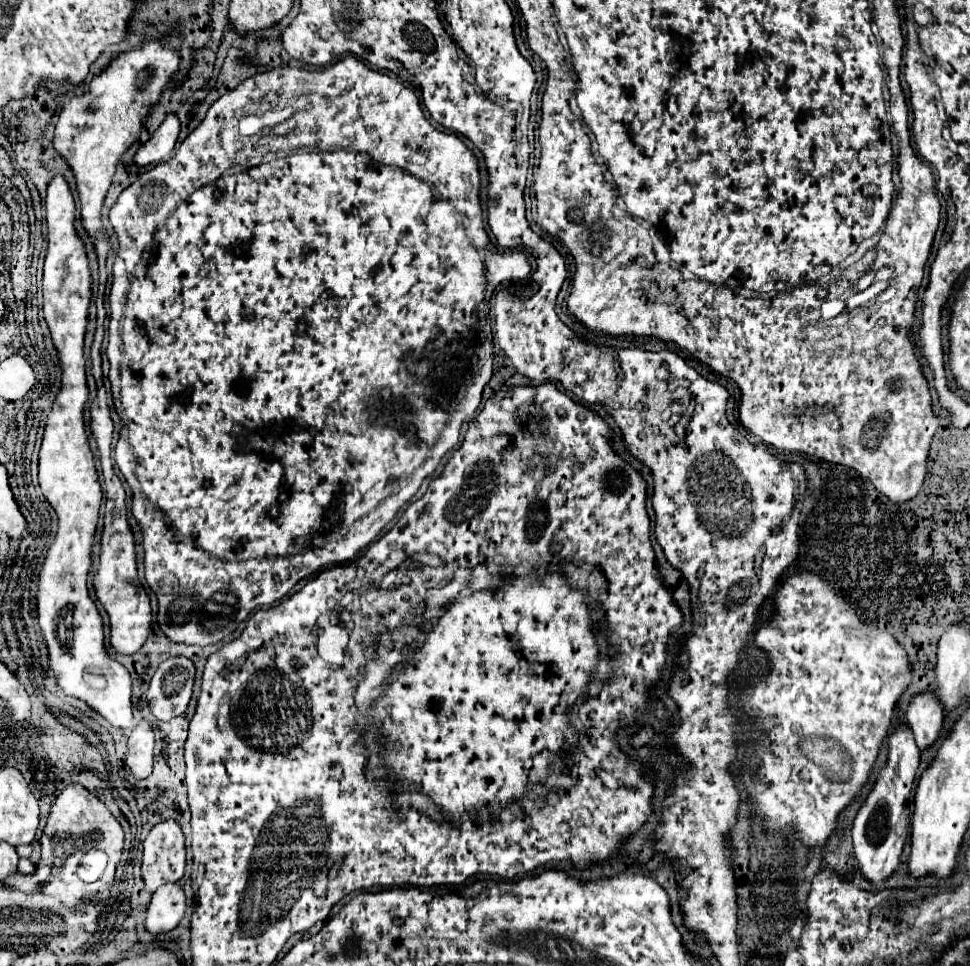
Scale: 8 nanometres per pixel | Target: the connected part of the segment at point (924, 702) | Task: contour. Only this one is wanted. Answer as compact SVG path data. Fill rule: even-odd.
M919 693L907 711L907 725L913 731L919 751L929 749L943 729L943 709L931 693Z

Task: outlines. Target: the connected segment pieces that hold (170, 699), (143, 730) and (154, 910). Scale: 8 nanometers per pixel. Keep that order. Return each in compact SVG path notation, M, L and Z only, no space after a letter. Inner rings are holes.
M171 657L161 663L147 689L147 705L157 721L165 723L185 713L191 701L195 681L193 661L187 657Z
M143 721L139 723L127 741L127 751L125 751L125 765L131 769L131 773L137 779L147 779L153 769L153 731L151 727Z
M163 885L151 897L151 905L147 909L145 929L151 935L167 933L175 929L185 913L185 893L179 885Z

